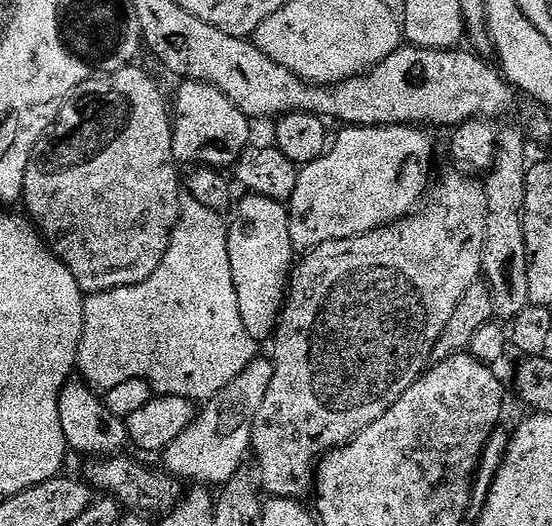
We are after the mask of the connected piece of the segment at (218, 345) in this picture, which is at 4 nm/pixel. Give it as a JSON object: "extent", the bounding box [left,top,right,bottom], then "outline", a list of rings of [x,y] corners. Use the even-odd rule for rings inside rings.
{"extent":[77,195,259,403],"outline":[[[186,195],[181,198],[178,207],[178,222],[174,228],[172,239],[160,267],[144,279],[144,283],[136,283],[132,287],[120,287],[107,293],[95,293],[86,297],[86,310],[84,311],[84,335],[80,339],[78,348],[77,372],[81,380],[85,381],[91,389],[99,394],[105,395],[112,391],[114,387],[124,383],[125,380],[146,380],[153,392],[167,397],[187,397],[189,401],[195,403],[205,403],[214,397],[224,387],[228,387],[259,356],[259,342],[254,341],[244,327],[244,319],[240,319],[240,307],[236,303],[236,287],[232,279],[232,263],[228,259],[228,225],[223,214],[216,211],[208,211],[204,203],[196,203],[196,199]]]}

